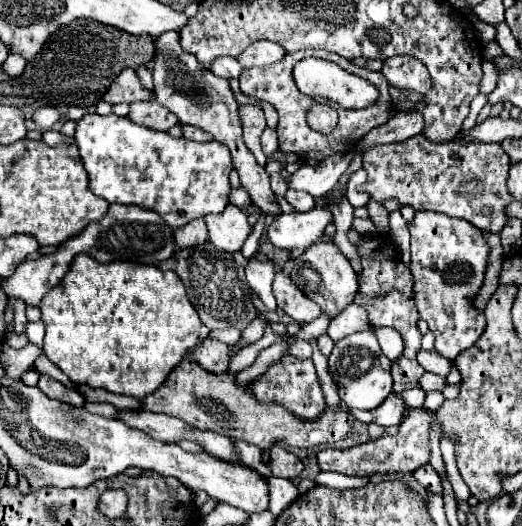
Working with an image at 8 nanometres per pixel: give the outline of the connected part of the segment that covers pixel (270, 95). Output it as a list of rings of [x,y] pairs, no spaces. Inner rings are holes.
[[[300,50],[300,52],[292,52],[292,54],[286,54],[286,58],[282,62],[276,62],[274,66],[266,66],[266,68],[244,68],[242,74],[240,74],[240,88],[244,94],[252,96],[252,98],[260,98],[260,100],[266,100],[270,102],[278,114],[280,114],[280,120],[278,120],[278,138],[280,138],[280,152],[282,154],[296,154],[304,160],[322,160],[330,154],[336,154],[336,152],[342,152],[342,150],[350,150],[356,146],[356,142],[368,134],[372,128],[376,126],[382,126],[384,122],[390,120],[390,112],[392,112],[392,100],[390,100],[390,94],[388,94],[388,80],[384,78],[382,72],[372,72],[368,68],[360,68],[356,64],[352,64],[350,60],[338,56],[338,54],[332,54],[332,52],[326,52],[326,50]],[[306,56],[314,56],[314,58],[324,58],[324,60],[332,60],[336,62],[340,68],[344,70],[350,70],[350,74],[356,74],[356,76],[362,76],[366,78],[368,82],[376,84],[378,90],[380,90],[380,98],[376,104],[368,106],[366,110],[342,110],[338,108],[338,114],[340,114],[340,120],[338,120],[338,126],[330,132],[330,134],[320,134],[320,132],[314,132],[308,124],[306,124],[306,110],[308,110],[308,98],[304,98],[298,88],[296,88],[296,82],[292,78],[292,68],[294,68],[294,62],[306,58]]]

